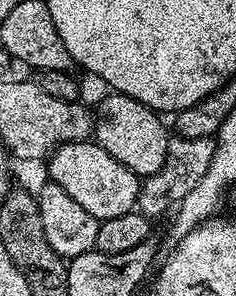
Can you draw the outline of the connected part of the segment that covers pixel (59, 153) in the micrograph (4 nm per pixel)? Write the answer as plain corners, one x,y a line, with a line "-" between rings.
80,140
70,144
60,144
48,157
48,164
48,179
54,184
63,186
63,190
67,190
67,194
71,194
71,198
75,198
75,202
79,202
79,206
83,206
83,210
87,210
87,214
91,214
97,220
105,221
118,218
119,215
132,212
137,207
137,195
141,189
141,180
130,168
123,166
123,162
111,158
111,154
107,154
107,150
103,150
101,145
96,142

